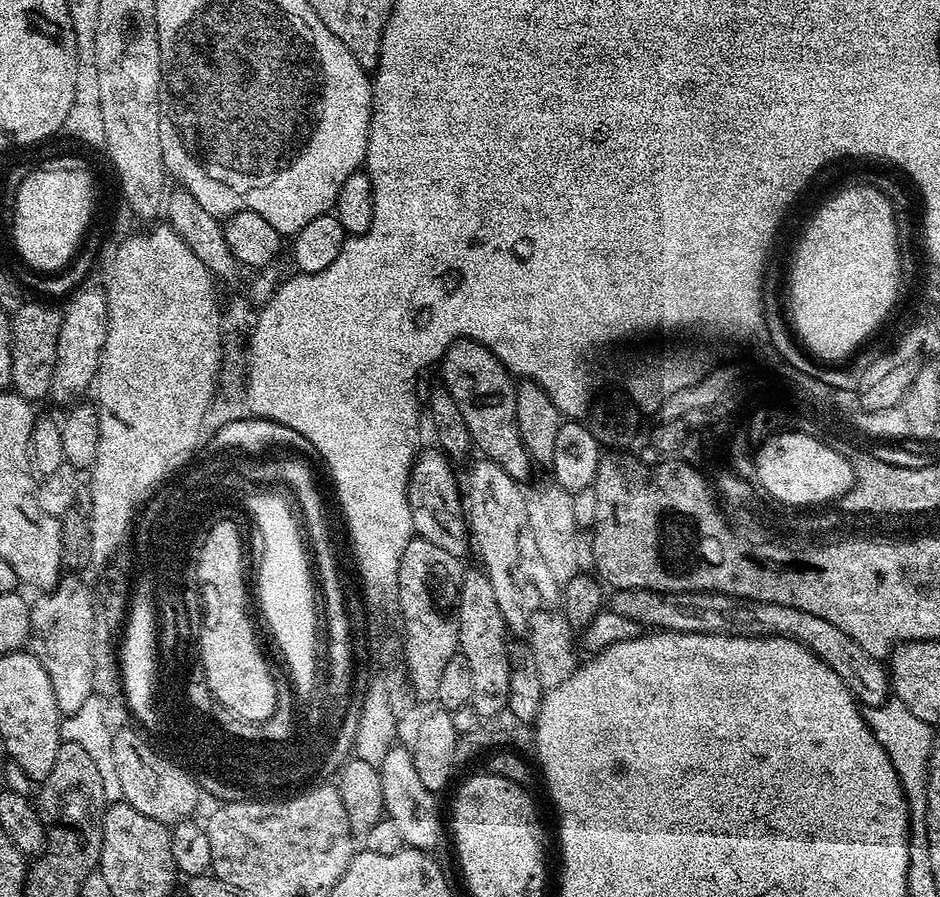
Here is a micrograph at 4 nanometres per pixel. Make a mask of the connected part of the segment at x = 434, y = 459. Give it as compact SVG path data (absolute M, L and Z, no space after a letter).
M421 451L412 463L412 475L408 481L408 501L410 502L410 518L415 535L426 542L434 542L434 546L442 546L446 554L457 558L470 548L470 529L466 519L466 504L462 499L462 484L456 481L456 472L453 461L449 460L443 452Z

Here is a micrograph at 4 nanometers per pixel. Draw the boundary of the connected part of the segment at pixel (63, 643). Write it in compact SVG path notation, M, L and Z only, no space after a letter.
M64 584L56 595L37 599L31 605L30 650L42 662L42 670L50 674L50 686L54 686L54 698L58 698L58 710L64 715L74 714L86 698L94 695L94 668L98 659L96 631L98 624L92 621L89 591L81 584Z

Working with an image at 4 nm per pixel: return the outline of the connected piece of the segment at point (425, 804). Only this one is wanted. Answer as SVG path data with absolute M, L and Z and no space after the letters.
M393 746L382 758L380 777L382 778L382 798L384 814L394 826L398 826L405 845L421 850L436 850L440 839L446 836L446 824L440 821L440 804L437 793L426 790L425 784L418 778L418 770L414 770L412 753L407 747Z

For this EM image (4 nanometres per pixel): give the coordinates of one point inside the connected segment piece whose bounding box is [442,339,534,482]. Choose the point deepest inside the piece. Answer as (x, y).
(474, 376)

